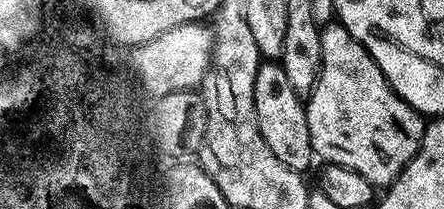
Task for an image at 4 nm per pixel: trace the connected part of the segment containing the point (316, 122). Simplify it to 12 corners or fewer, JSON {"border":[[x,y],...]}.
{"border":[[343,25],[305,102],[316,159],[389,188],[428,123]]}

